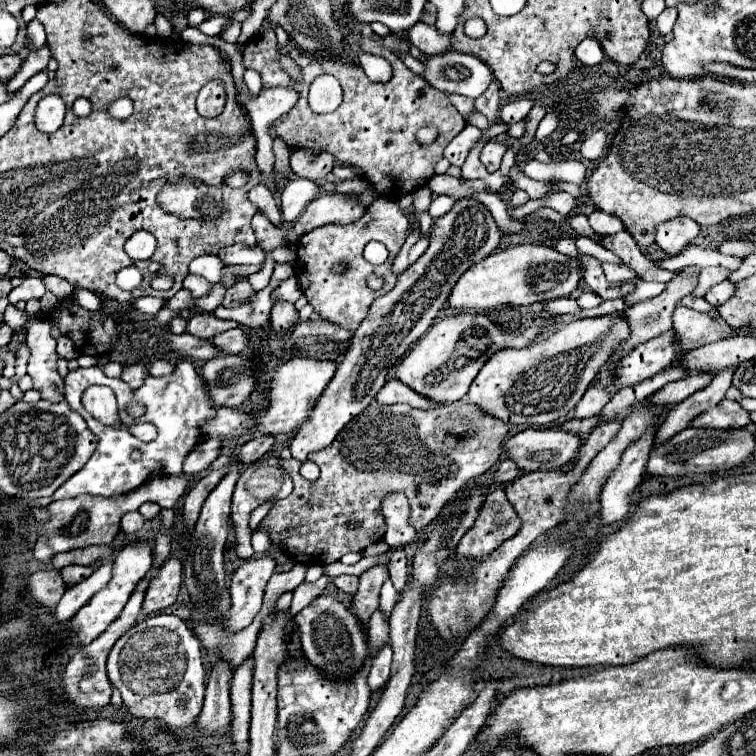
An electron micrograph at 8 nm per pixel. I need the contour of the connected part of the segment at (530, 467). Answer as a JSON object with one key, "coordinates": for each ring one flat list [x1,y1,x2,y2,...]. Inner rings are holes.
{"coordinates":[[528,428,522,430,510,438,506,438,504,442,504,452,510,460,516,462,516,466,522,472,536,472,536,470,558,470,564,464,568,464,578,448,582,444,582,438,572,434,572,432,564,432,562,428]]}

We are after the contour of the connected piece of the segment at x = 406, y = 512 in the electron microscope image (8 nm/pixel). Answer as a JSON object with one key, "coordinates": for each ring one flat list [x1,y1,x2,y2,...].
{"coordinates":[[388,494,388,498,384,500,382,512,386,516,386,534,384,534,384,542,388,546,404,546,408,542,414,540,414,536,418,534,418,530,410,524,410,504,404,496,400,494]]}

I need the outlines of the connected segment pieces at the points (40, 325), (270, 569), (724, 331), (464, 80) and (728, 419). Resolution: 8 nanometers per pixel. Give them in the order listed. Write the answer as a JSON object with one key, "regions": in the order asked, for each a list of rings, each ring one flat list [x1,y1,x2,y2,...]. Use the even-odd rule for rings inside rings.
{"regions":[[[38,312,28,316,24,326,28,330,26,344,30,348,28,374,34,382,34,390,42,394,42,400,60,402,64,398,64,380,56,370,56,340,50,336,50,324]],[[264,556,264,560,242,560,240,566,232,574,230,594,232,608,228,612,228,622,222,624,230,632,238,632,252,624,254,616,262,608,264,588,270,576,274,574,276,562,272,556]],[[682,305,676,306,674,310,674,328,680,338,682,352,710,344,714,340,728,338,732,334,732,328,720,316,710,318,708,314,690,310]],[[448,50,426,60,426,82,442,92,478,98,492,78,492,70,470,54]],[[722,400,720,404,716,404,714,408,710,408,708,412,696,416,692,420,694,428,740,428,750,424,750,414,732,400]]]}

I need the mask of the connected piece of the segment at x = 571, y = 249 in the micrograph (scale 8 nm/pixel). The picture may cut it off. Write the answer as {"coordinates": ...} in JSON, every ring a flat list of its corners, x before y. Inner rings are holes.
{"coordinates":[[562,236,562,238,558,238,558,240,556,240,556,250,562,252,562,254,568,254,568,256,580,254,580,252,576,250,576,246,574,246,574,238,572,238,572,236]]}

